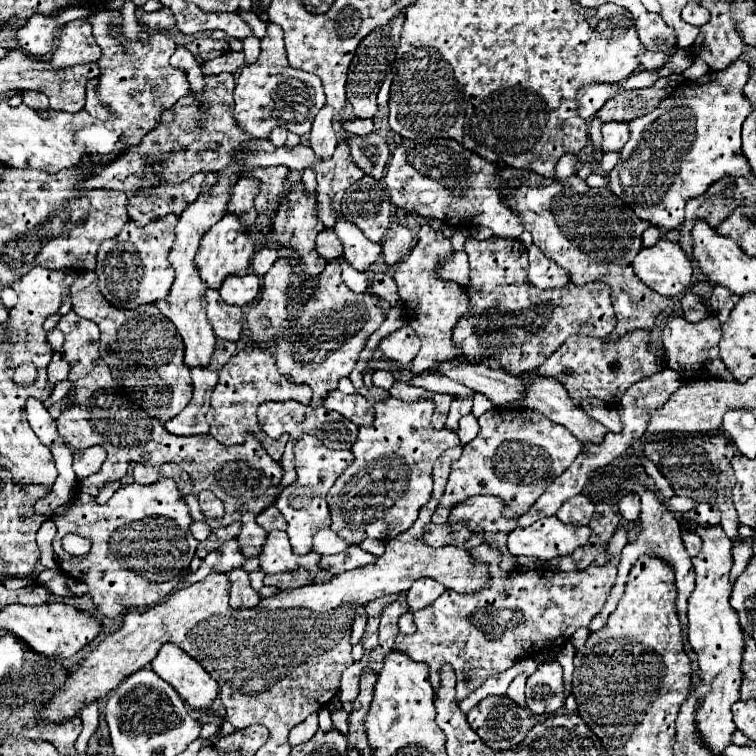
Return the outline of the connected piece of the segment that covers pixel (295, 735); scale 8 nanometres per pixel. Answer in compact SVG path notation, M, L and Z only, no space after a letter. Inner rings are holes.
M312 713L306 721L302 721L300 725L296 725L292 731L290 731L290 737L288 741L292 745L300 745L300 743L306 743L308 739L314 737L314 733L318 731L318 713Z

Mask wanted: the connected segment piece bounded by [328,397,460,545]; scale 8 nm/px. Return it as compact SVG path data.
M388 401L374 403L376 419L372 427L360 427L358 439L352 445L354 461L338 477L328 491L328 509L332 515L330 529L350 545L360 545L366 537L392 541L412 527L418 519L418 509L432 495L432 465L442 451L460 445L456 433L448 429L436 431L430 423L434 403L420 401Z

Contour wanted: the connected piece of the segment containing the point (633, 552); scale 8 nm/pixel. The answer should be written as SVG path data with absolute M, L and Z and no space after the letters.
M624 481L624 489L626 493L636 493L640 499L642 499L642 515L640 515L640 523L642 523L642 531L640 535L630 541L624 549L622 549L622 559L620 559L620 567L618 567L618 581L606 601L606 605L602 607L602 611L592 619L590 623L590 631L598 631L606 625L606 619L608 615L616 609L622 593L624 593L624 585L626 585L626 579L628 579L628 571L632 569L632 565L636 563L636 559L640 555L654 555L654 557L660 557L660 559L666 559L672 567L674 567L674 573L676 573L676 587L678 587L678 615L680 615L680 623L682 623L682 631L684 631L684 649L686 649L686 655L690 657L690 663L692 663L692 669L696 669L696 653L692 651L690 643L688 643L688 637L686 637L686 631L688 631L688 617L686 617L686 601L694 589L694 569L692 569L692 563L690 563L690 557L684 549L684 543L680 539L680 523L676 519L676 515L666 507L666 503L660 501L660 497L656 495L656 491L652 491L650 487L638 483L638 481Z

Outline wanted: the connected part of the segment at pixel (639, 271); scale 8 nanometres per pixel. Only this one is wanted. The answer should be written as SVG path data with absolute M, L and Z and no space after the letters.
M660 239L650 249L642 249L632 261L632 267L638 279L666 297L680 295L692 279L692 265L686 253L678 243L668 239Z

